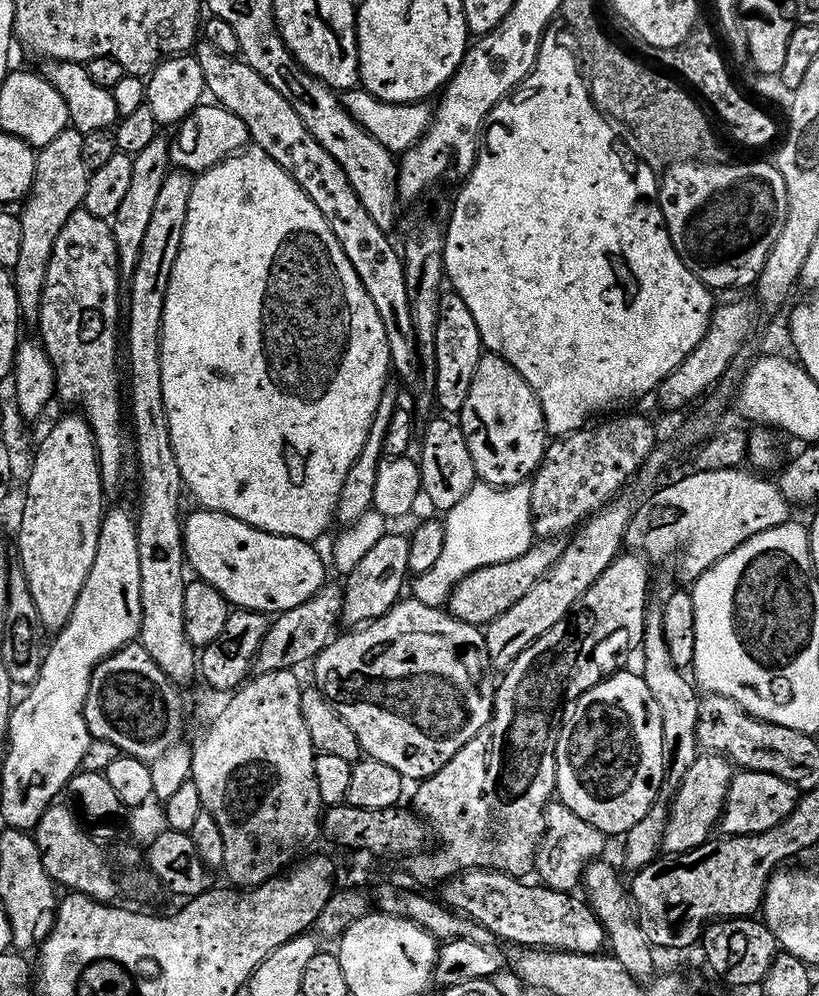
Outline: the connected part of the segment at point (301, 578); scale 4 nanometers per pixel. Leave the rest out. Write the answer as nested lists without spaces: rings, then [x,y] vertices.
[[[196,510],[182,525],[191,571],[193,568],[199,579],[217,588],[237,609],[265,614],[289,612],[320,595],[326,587],[324,560],[307,540],[263,532],[233,516],[207,510]]]

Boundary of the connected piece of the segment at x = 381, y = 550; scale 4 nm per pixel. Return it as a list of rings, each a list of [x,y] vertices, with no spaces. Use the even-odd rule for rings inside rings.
[[[389,534],[358,562],[358,566],[347,577],[348,589],[342,592],[342,620],[348,623],[349,629],[355,630],[361,626],[367,626],[373,620],[380,620],[394,605],[401,599],[406,585],[410,580],[408,570],[408,545],[409,541],[404,540],[395,534]]]

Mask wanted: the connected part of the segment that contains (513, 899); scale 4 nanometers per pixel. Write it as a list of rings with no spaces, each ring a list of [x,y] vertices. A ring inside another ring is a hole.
[[[469,870],[459,877],[458,883],[460,885],[452,892],[451,903],[463,915],[491,932],[497,941],[508,940],[509,945],[523,944],[526,948],[551,948],[554,952],[577,952],[583,956],[594,956],[605,951],[606,933],[600,919],[583,899],[575,900],[575,895],[556,892],[547,886],[531,888],[528,882],[521,882],[506,872]]]

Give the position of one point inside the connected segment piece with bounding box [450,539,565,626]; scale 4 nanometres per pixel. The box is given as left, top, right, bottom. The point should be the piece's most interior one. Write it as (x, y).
(484, 595)

